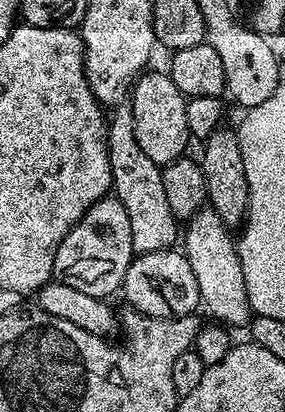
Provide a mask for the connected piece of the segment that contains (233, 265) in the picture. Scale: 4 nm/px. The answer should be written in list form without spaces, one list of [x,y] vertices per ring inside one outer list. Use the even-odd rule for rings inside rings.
[[[211,207],[199,209],[193,217],[187,218],[186,225],[188,230],[182,233],[182,252],[194,270],[202,309],[212,316],[209,318],[213,322],[225,327],[247,326],[254,314],[246,291],[246,279],[242,279],[240,251],[233,232],[222,223],[220,216]]]

